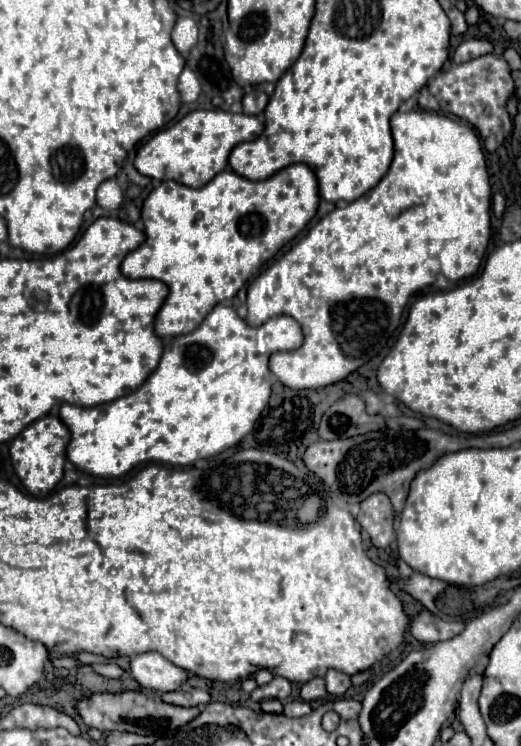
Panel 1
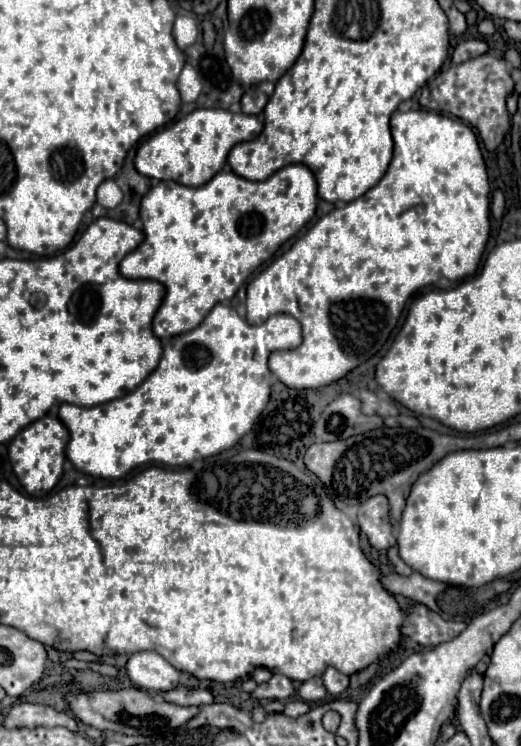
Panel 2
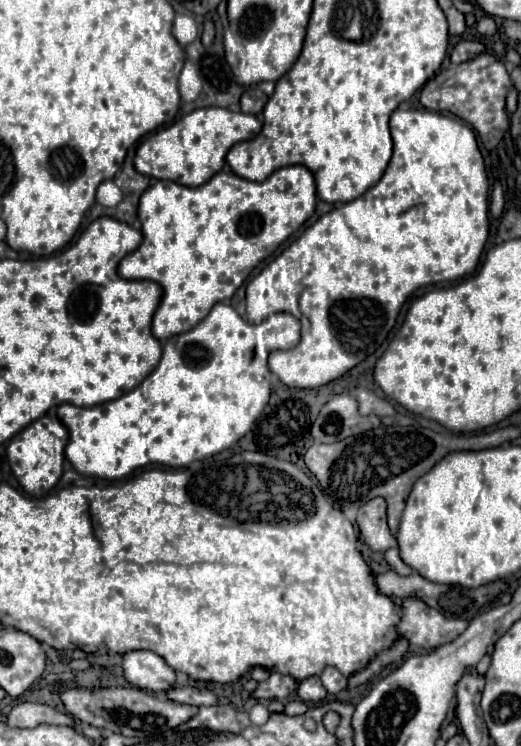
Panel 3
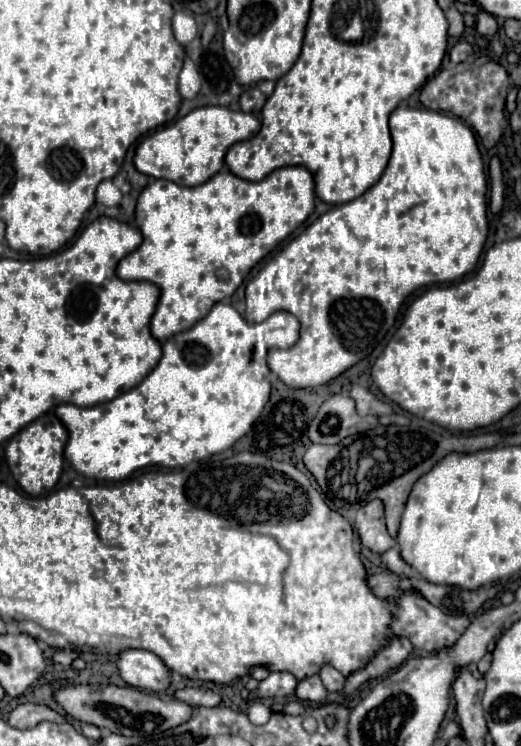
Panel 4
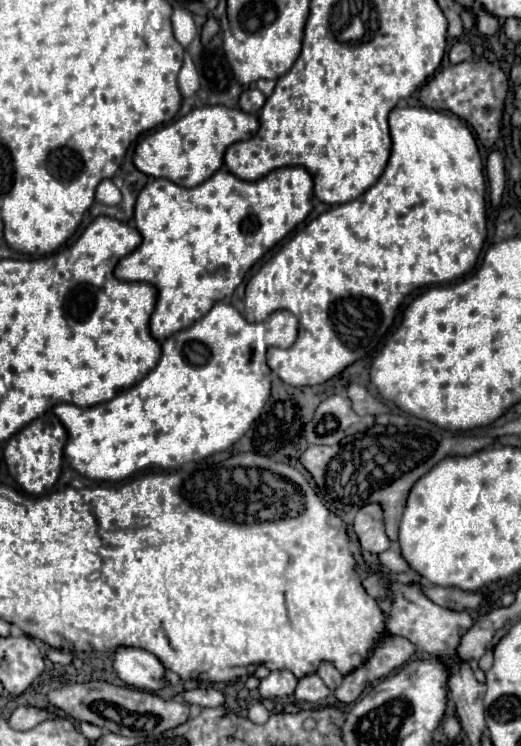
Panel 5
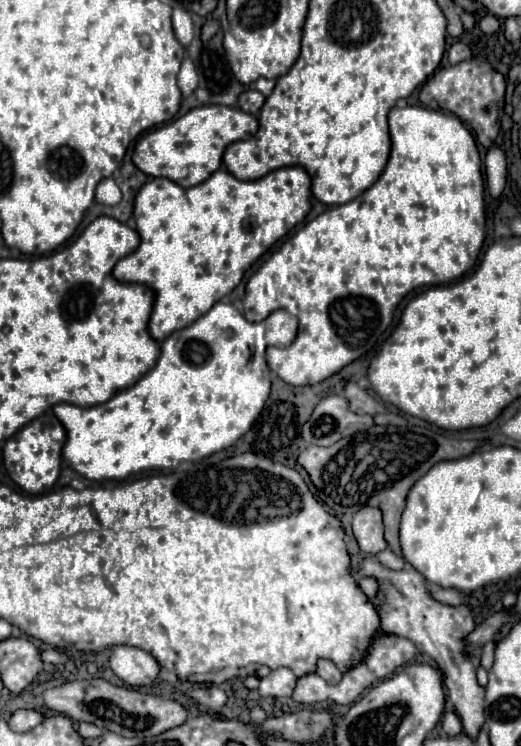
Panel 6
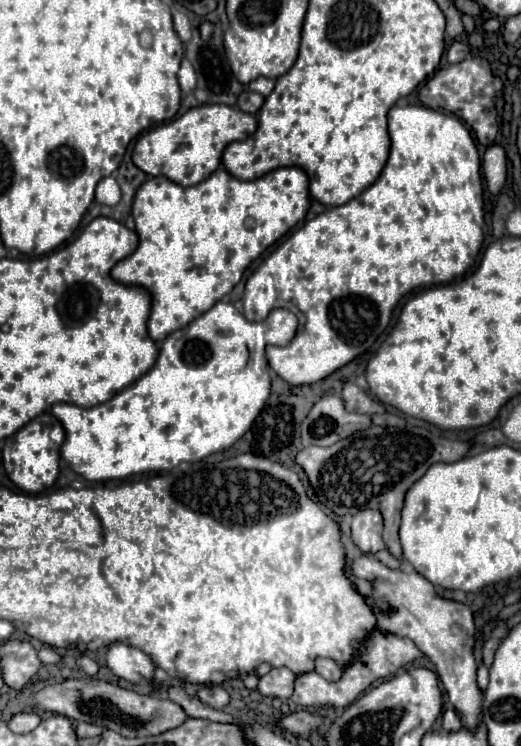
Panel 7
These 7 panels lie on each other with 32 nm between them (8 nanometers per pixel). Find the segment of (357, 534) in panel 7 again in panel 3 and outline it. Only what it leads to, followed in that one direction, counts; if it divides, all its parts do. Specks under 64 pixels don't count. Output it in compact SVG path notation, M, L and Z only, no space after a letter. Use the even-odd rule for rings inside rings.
M374 498L366 502L358 510L356 524L360 528L364 544L368 544L376 552L386 552L396 546L396 538L388 532L386 524L386 502L382 498Z

